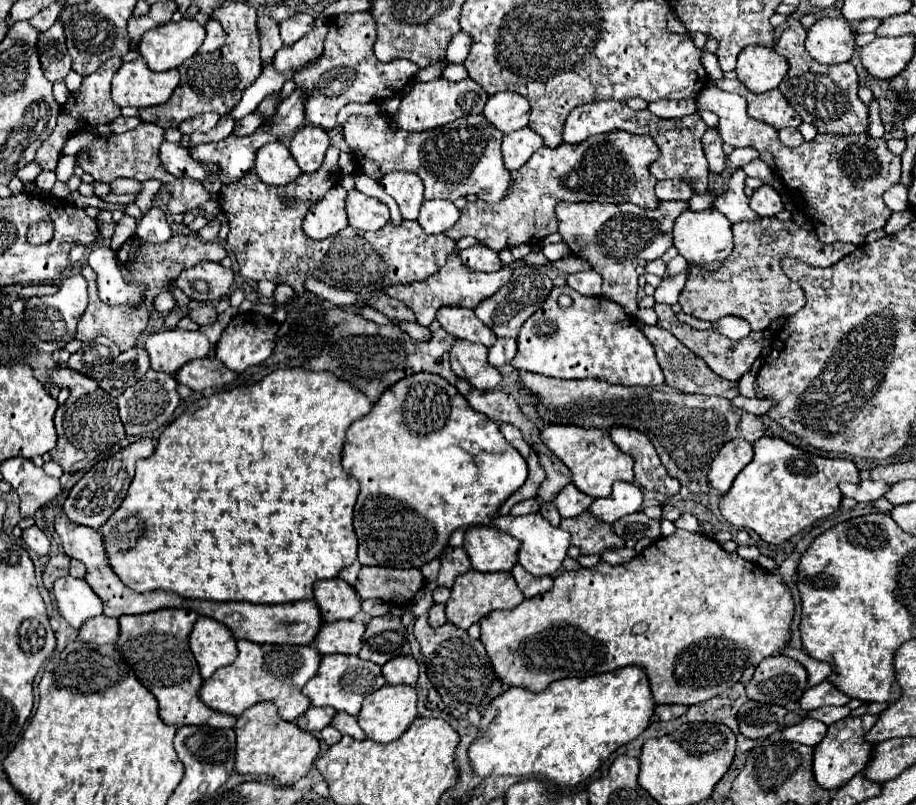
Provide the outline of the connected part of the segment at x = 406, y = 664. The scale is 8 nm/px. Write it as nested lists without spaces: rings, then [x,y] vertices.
[[[412,655],[394,657],[382,667],[382,675],[386,683],[402,683],[402,685],[416,685],[418,679],[418,663]]]

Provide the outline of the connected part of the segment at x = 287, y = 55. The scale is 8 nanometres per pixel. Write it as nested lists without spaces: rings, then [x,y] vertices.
[[[316,17],[316,25],[306,37],[302,37],[294,45],[282,47],[274,55],[274,61],[272,61],[274,69],[278,73],[288,73],[292,69],[304,67],[306,63],[318,59],[322,55],[322,51],[324,51],[324,35],[326,35],[326,19]]]

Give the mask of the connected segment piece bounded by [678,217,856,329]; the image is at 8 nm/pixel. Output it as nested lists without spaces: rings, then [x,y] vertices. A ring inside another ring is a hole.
[[[762,217],[758,221],[744,221],[744,223],[736,223],[734,225],[734,251],[730,253],[730,257],[724,261],[724,265],[714,271],[714,273],[706,273],[700,271],[698,265],[690,265],[692,271],[686,279],[686,285],[678,297],[678,303],[682,305],[682,311],[704,319],[704,321],[718,321],[726,315],[736,315],[742,317],[750,323],[752,329],[766,329],[776,317],[782,315],[794,315],[802,305],[804,305],[804,293],[800,289],[798,283],[790,281],[788,275],[782,271],[782,261],[784,257],[800,257],[802,263],[812,265],[812,267],[828,267],[834,265],[836,261],[840,261],[842,257],[846,257],[848,253],[852,253],[856,249],[856,245],[850,243],[822,243],[818,241],[814,231],[804,231],[798,225],[794,225],[792,221],[778,221],[776,217]]]

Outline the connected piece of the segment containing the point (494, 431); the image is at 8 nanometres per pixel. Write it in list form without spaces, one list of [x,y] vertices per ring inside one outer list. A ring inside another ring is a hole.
[[[432,373],[404,377],[382,393],[366,417],[348,427],[342,449],[342,467],[360,483],[360,495],[354,507],[354,531],[360,541],[358,561],[362,565],[400,569],[422,567],[436,559],[446,549],[450,535],[460,527],[492,525],[500,505],[522,487],[528,475],[524,457],[502,437],[498,425],[486,415],[470,409],[456,387]],[[408,517],[420,519],[422,525],[416,523],[416,527],[412,525],[410,529]]]

